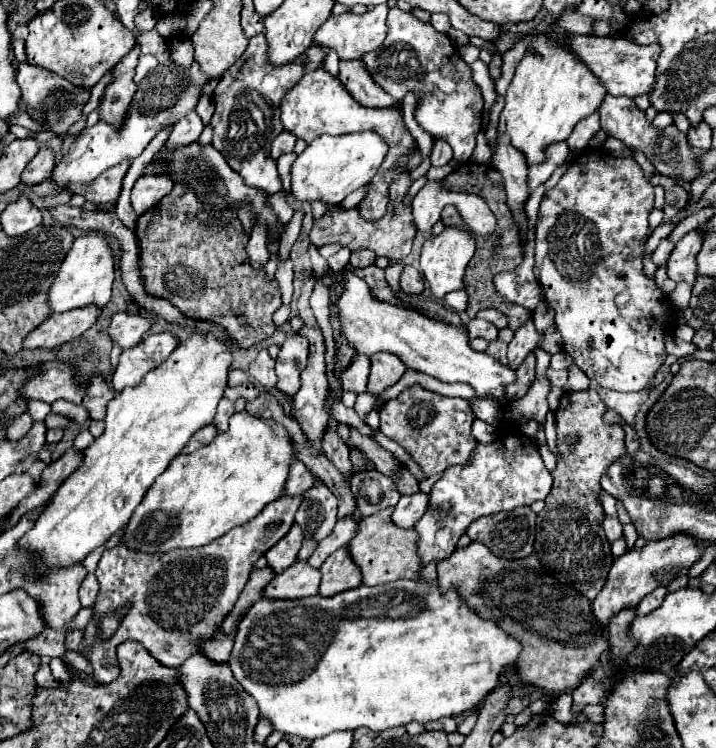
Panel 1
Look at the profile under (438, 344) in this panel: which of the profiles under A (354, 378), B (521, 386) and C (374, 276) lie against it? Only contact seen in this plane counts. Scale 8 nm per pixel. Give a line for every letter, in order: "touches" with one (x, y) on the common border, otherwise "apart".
A: touches (364, 354)
B: touches (511, 383)
C: touches (371, 291)

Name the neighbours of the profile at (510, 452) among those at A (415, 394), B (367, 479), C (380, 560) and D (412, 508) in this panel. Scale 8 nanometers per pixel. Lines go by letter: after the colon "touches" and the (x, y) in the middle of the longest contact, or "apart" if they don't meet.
A: touches (465, 463)
B: apart
C: touches (417, 547)
D: touches (424, 512)

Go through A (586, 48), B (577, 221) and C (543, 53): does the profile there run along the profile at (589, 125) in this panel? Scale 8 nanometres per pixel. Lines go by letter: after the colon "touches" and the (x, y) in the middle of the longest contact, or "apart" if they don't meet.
A: apart
B: touches (582, 150)
C: touches (578, 122)

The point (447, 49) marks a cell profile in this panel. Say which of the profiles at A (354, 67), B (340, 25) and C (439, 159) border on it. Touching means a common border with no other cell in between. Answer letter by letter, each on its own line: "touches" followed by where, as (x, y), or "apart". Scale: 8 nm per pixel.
A: touches (377, 83)
B: touches (386, 31)
C: touches (447, 144)

